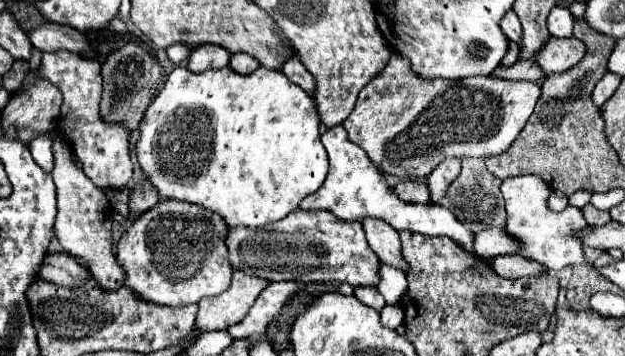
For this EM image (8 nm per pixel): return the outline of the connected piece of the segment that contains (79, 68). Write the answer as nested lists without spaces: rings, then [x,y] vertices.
[[[54,51],[42,53],[42,65],[38,75],[50,79],[62,97],[62,115],[60,115],[60,129],[70,139],[68,143],[78,153],[78,161],[82,163],[84,173],[98,185],[98,187],[122,187],[132,177],[132,161],[130,161],[130,135],[126,135],[124,127],[110,127],[102,123],[98,115],[98,103],[102,97],[102,77],[100,77],[100,63],[94,59],[80,57],[70,51]]]

